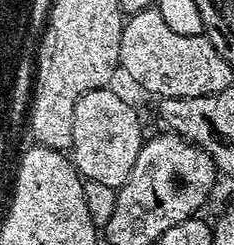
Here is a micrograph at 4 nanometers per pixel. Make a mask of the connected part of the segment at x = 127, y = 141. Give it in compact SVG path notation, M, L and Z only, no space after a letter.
M110 88L93 90L80 96L72 124L72 161L85 181L97 180L99 184L117 188L128 180L136 156L140 156L144 133L137 112L112 91Z

